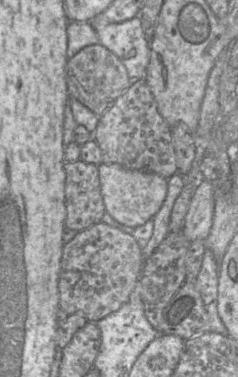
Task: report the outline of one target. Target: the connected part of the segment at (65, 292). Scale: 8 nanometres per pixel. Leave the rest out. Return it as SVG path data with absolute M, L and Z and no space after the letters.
M103 222L77 232L71 241L64 244L62 251L58 281L59 308L68 315L81 313L89 322L97 322L118 310L139 280L143 264L141 250L132 235Z

